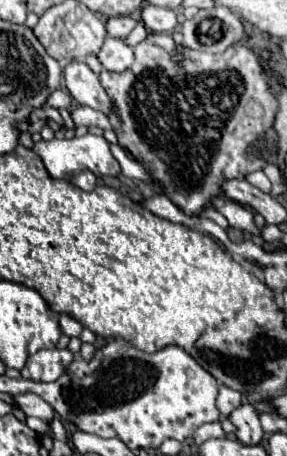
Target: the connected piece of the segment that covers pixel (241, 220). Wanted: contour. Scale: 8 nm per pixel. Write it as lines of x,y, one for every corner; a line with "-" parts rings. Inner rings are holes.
216,197
216,199
212,201
212,205
214,205
216,209
220,209
220,213
230,221
230,225
232,225
234,229
246,229
248,233
260,235
262,229
256,229
254,221
250,221
250,215
252,215
252,213
248,213
246,209
234,205
232,201
228,201
228,199
224,199
224,197

